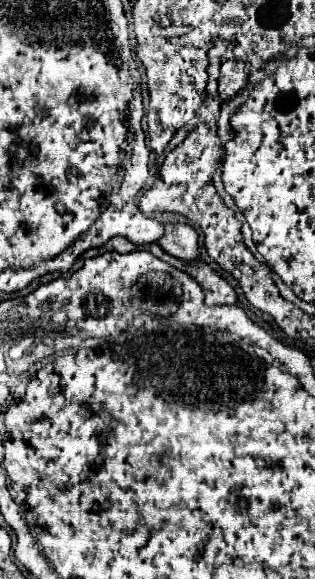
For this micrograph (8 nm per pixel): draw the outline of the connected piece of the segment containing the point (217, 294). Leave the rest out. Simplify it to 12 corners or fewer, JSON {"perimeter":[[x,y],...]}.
{"perimeter":[[170,257],[202,287],[206,305],[234,305],[238,295],[208,263]]}

